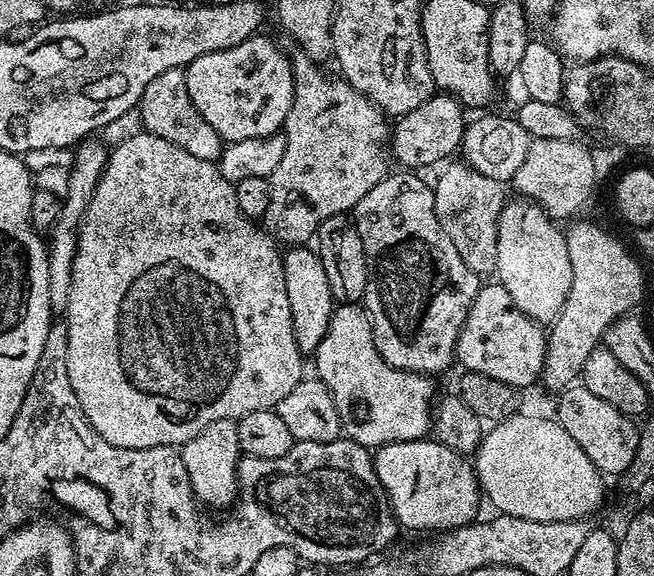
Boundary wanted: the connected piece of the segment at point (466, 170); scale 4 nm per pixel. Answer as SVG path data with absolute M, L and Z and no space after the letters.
M467 162L460 164L449 163L444 173L436 176L436 186L434 189L434 206L436 213L448 232L450 242L454 242L454 250L462 254L462 262L470 266L478 274L491 273L496 266L496 243L498 242L498 222L506 203L504 196L505 185L494 178L486 178L486 174L478 174Z

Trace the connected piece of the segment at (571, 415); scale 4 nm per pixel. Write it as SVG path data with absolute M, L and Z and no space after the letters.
M577 382L571 388L565 388L559 393L556 400L555 419L560 425L582 446L586 452L586 458L594 462L596 469L605 477L619 477L627 472L630 462L634 462L634 454L638 450L638 424L633 417L622 414L610 402L598 398L591 390L586 390L583 383Z

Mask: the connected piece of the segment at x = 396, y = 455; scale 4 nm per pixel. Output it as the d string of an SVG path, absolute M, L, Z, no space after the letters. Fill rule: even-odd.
M435 438L399 440L382 444L374 452L378 482L392 503L392 512L401 529L424 534L443 534L477 519L482 493L475 467L455 448L447 448Z

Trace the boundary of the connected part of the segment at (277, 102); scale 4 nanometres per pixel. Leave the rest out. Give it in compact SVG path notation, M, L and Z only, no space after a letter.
M265 34L251 36L246 42L234 46L225 52L211 52L194 58L186 66L184 77L186 88L190 90L190 98L194 106L210 126L220 135L221 141L233 144L246 138L266 138L283 129L286 118L290 114L290 106L294 98L294 78L292 77L292 61L289 53L283 52L270 37Z

